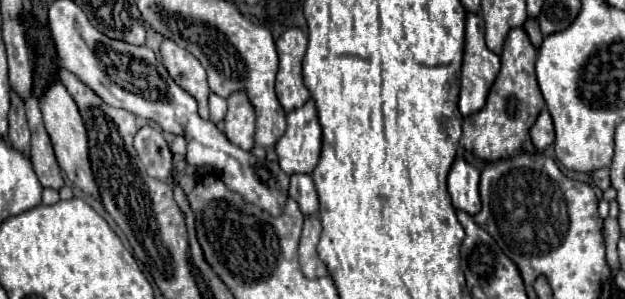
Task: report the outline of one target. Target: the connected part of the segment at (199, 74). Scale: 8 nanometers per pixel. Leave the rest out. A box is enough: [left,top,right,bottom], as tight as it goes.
[161,39,209,119]

